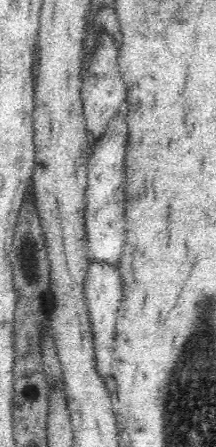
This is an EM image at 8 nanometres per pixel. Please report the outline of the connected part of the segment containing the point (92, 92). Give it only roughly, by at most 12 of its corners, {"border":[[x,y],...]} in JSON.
{"border":[[98,35],[81,74],[85,126],[106,133],[126,101],[118,49]]}

